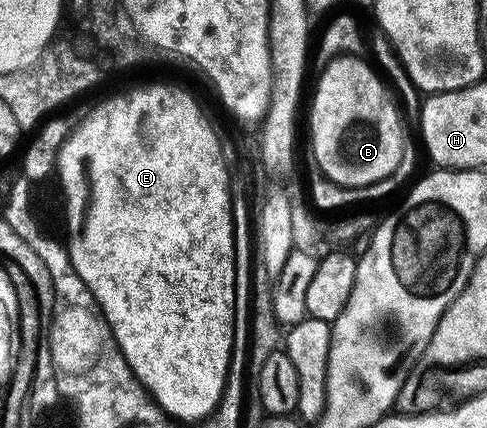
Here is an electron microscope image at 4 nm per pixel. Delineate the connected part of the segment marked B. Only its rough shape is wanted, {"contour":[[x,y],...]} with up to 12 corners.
{"contour":[[334,56],[310,106],[321,177],[367,186],[400,164],[378,74]]}

